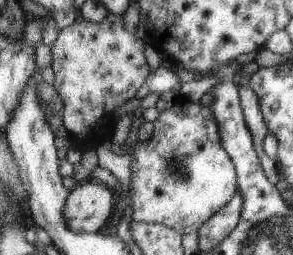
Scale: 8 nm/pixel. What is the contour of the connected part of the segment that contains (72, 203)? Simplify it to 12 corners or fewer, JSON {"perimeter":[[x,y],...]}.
{"perimeter":[[89,178],[71,190],[66,222],[95,233],[116,208],[117,192]]}

